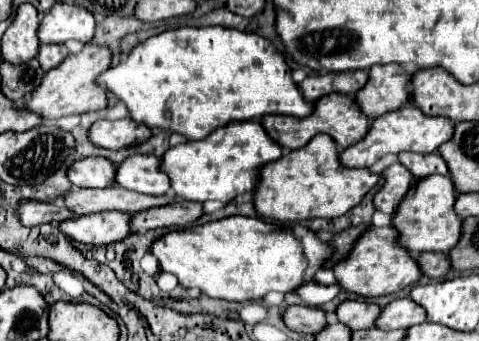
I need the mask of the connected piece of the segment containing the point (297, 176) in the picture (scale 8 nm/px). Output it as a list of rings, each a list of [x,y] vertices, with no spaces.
[[[316,134],[304,148],[292,150],[260,170],[254,206],[260,216],[274,222],[300,222],[310,218],[336,218],[352,210],[378,184],[380,176],[368,168],[344,168],[338,160],[340,148],[328,134]]]

